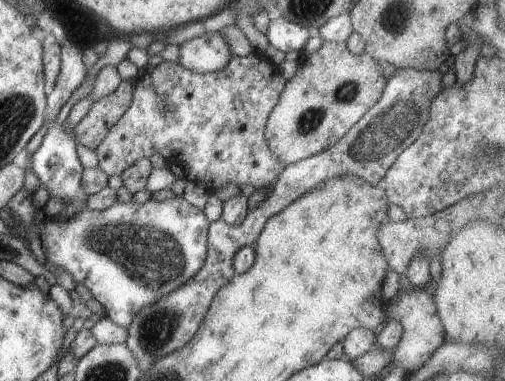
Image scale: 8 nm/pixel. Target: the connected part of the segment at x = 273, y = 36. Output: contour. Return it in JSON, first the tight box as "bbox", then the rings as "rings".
{"bbox":[265,17,312,53],"rings":[[[280,17],[270,22],[265,36],[273,48],[287,53],[303,48],[312,34],[307,27]]]}

